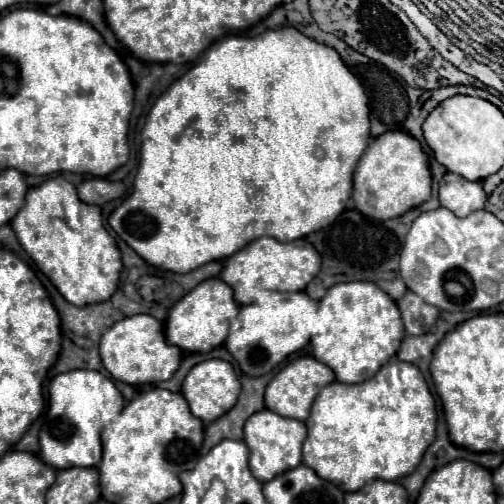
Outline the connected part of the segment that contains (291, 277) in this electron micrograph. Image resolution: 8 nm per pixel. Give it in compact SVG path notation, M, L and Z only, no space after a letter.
M263 236L249 242L245 248L235 252L223 262L223 270L219 278L227 282L235 294L237 304L255 302L255 294L259 290L267 292L299 292L315 278L319 272L319 254L307 240L279 242L275 238Z

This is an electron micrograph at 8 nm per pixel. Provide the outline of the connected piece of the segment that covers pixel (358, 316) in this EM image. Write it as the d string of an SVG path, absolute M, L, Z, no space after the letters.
M347 282L347 284L335 284L335 288L329 288L323 300L315 301L317 303L317 314L313 318L313 328L311 328L312 355L327 364L339 382L345 384L357 384L363 380L369 380L375 376L375 372L389 362L391 356L397 354L399 344L405 336L403 322L399 308L395 300L391 300L377 284L373 282Z

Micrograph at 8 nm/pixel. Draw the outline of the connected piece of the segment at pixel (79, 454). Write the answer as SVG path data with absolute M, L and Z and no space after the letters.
M69 370L57 374L49 384L47 426L39 432L39 458L57 470L83 466L97 468L103 460L103 424L117 416L125 406L115 384L97 370Z

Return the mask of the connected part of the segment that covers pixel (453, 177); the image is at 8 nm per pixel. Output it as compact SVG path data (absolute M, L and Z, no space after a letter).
M447 172L439 182L439 202L443 208L451 210L455 216L465 218L475 210L481 210L487 200L487 194L481 188L481 182L463 180L457 174Z

